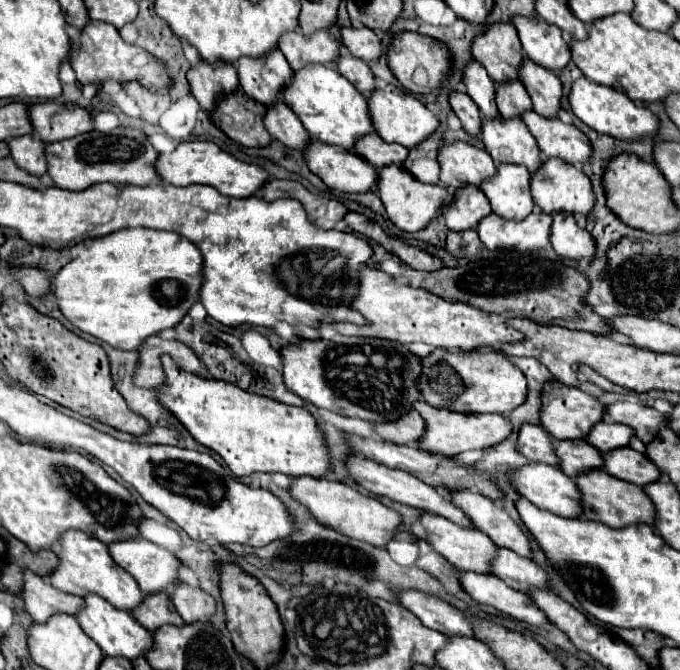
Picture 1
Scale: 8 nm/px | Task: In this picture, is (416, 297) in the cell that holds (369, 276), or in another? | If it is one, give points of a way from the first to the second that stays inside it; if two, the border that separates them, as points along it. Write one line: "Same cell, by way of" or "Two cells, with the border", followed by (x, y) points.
Same cell, by way of (386, 298)

